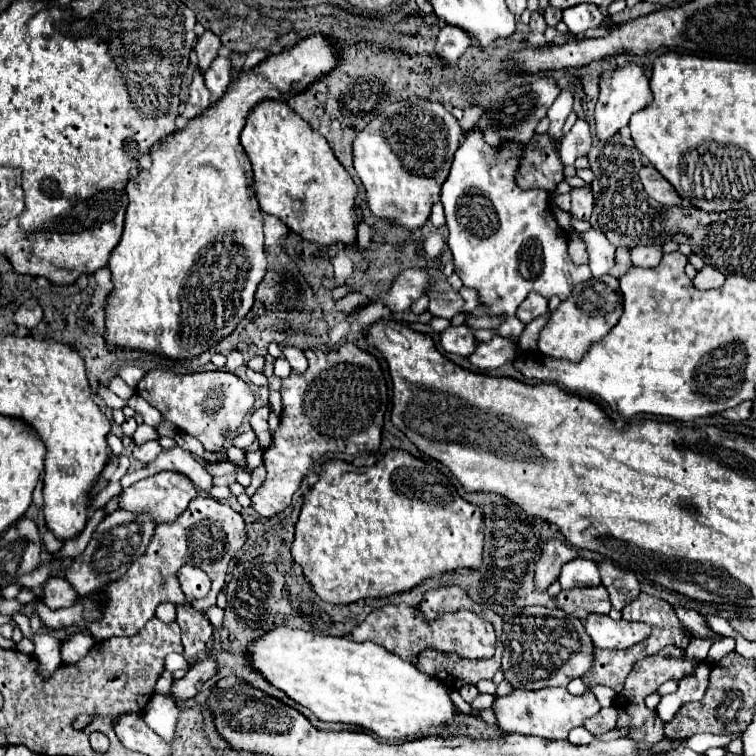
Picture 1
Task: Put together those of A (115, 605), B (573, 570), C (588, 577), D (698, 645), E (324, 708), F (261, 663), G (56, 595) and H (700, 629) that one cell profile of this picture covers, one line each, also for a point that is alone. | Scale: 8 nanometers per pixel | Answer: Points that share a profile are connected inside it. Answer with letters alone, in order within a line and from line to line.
A
B C
D
E F
G
H

